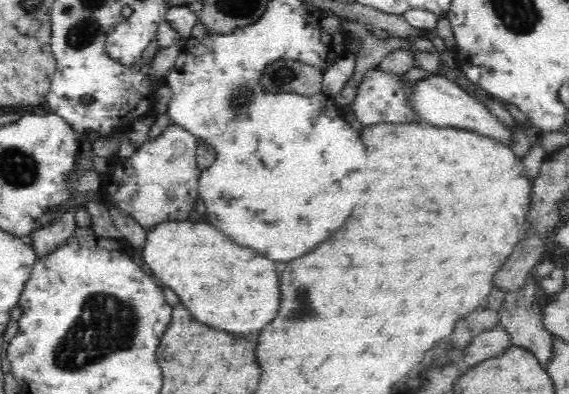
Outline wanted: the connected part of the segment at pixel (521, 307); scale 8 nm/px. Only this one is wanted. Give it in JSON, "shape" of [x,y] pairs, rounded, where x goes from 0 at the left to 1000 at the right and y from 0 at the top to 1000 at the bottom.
{"shape":[[[938,688],[919,734],[888,751],[882,779],[875,789],[879,825],[895,845],[900,876],[930,888],[951,919],[954,931],[972,901],[970,850],[958,835],[953,797],[935,787],[937,766],[947,739]]]}

